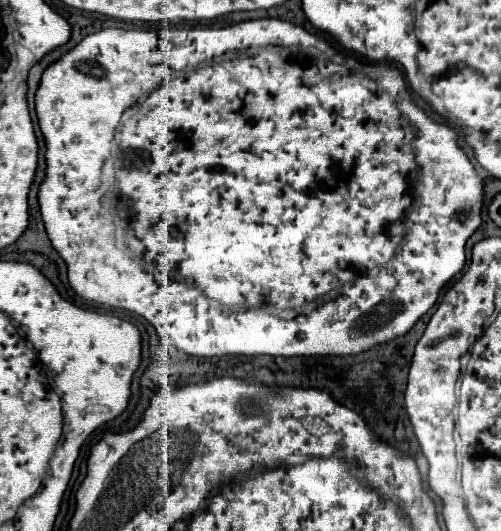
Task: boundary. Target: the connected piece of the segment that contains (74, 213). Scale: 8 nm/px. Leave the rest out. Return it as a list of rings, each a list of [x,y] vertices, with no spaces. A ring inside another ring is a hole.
[[[259,18],[259,20],[245,20],[225,28],[167,26],[160,29],[157,28],[160,27],[159,22],[115,20],[119,22],[118,27],[103,26],[102,29],[105,30],[100,29],[99,32],[85,36],[77,46],[67,48],[66,43],[48,53],[32,67],[27,80],[27,101],[39,146],[37,170],[43,170],[45,177],[39,186],[39,208],[49,240],[67,264],[69,284],[73,286],[73,290],[85,300],[105,304],[111,308],[129,310],[143,316],[157,330],[159,338],[167,338],[173,348],[191,356],[205,356],[205,358],[223,356],[223,354],[243,354],[243,356],[267,354],[267,356],[285,356],[285,358],[353,356],[373,346],[387,344],[399,336],[405,336],[417,324],[417,320],[437,302],[441,288],[457,272],[461,272],[461,268],[465,266],[465,242],[483,222],[481,220],[483,202],[479,202],[479,198],[481,200],[485,198],[483,192],[485,182],[477,174],[469,156],[457,144],[457,130],[447,124],[435,122],[433,118],[427,116],[423,108],[415,106],[401,70],[393,70],[393,68],[389,70],[387,64],[363,64],[357,60],[349,68],[349,62],[345,62],[345,58],[327,40],[319,35],[309,34],[302,26],[288,21],[284,22],[278,18]],[[269,46],[285,48],[285,50],[271,48],[255,56],[247,52],[249,48],[269,48]],[[159,84],[163,84],[163,92],[165,92],[159,94],[159,98],[167,96],[167,110],[159,110],[159,114],[163,114],[161,118],[160,115],[144,115],[142,100],[155,88],[159,88]],[[417,164],[421,166],[418,172],[420,180],[417,180],[412,187],[409,186],[409,176],[411,172],[415,172]]]

